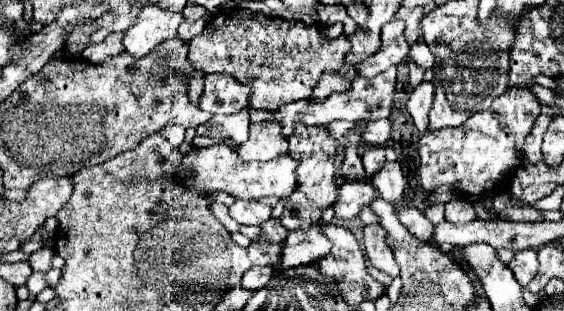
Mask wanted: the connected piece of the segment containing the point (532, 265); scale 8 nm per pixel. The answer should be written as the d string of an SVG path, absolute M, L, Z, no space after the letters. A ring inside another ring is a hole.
M521 251L521 253L515 253L515 257L507 263L507 267L513 271L515 279L523 287L527 287L527 283L535 277L535 271L539 267L539 261L537 261L535 251Z

